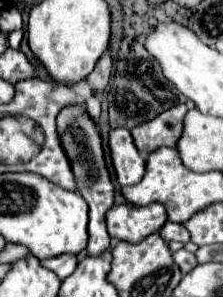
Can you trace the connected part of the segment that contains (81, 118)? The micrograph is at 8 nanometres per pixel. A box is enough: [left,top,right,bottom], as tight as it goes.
[58,106,114,256]

